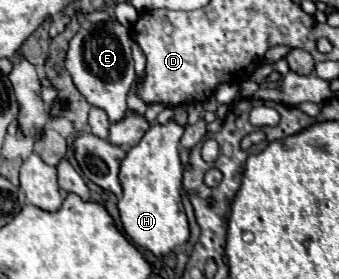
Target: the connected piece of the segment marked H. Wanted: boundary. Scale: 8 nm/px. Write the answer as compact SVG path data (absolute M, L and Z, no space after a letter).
M174 123L152 125L138 145L134 145L122 165L120 165L120 183L124 189L122 199L118 201L120 221L124 233L138 247L148 249L152 255L162 257L172 253L176 247L182 247L190 239L190 227L182 205L182 163L178 157L180 137L184 127Z

